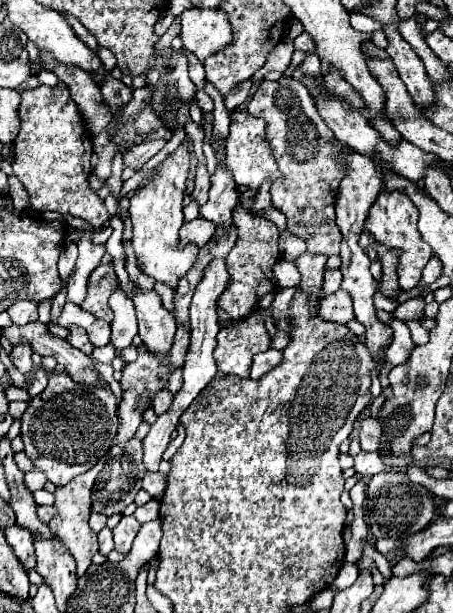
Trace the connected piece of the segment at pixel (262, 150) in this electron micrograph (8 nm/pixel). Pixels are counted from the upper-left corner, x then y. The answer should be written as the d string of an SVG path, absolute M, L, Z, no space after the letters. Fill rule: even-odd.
M235 111L231 113L231 131L227 137L227 167L231 169L237 185L243 185L251 191L255 191L253 205L249 209L249 213L253 217L259 217L263 211L275 209L269 197L269 187L281 177L281 171L277 169L277 163L273 161L271 149L265 143L265 121L251 117L245 111Z

